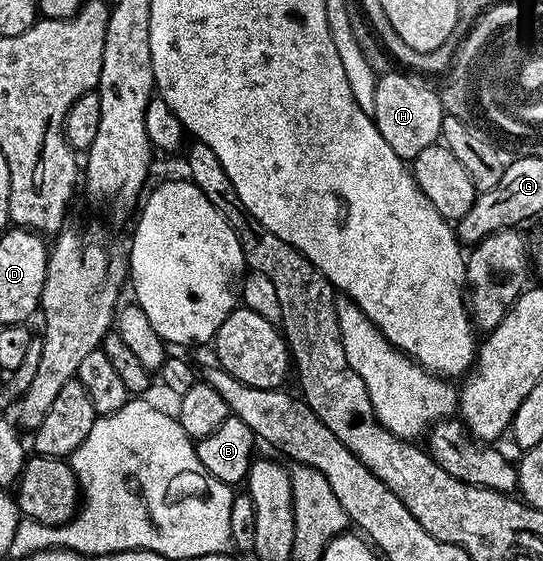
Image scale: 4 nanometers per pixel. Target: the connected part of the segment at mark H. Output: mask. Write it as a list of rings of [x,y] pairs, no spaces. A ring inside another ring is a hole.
[[[390,71],[382,73],[377,78],[375,87],[375,107],[371,114],[373,122],[377,124],[379,135],[387,139],[387,144],[391,146],[391,151],[399,155],[401,160],[412,162],[423,147],[431,147],[438,144],[441,136],[441,119],[443,108],[441,101],[437,98],[437,93],[433,89],[428,89],[421,81],[416,81],[408,72]]]

